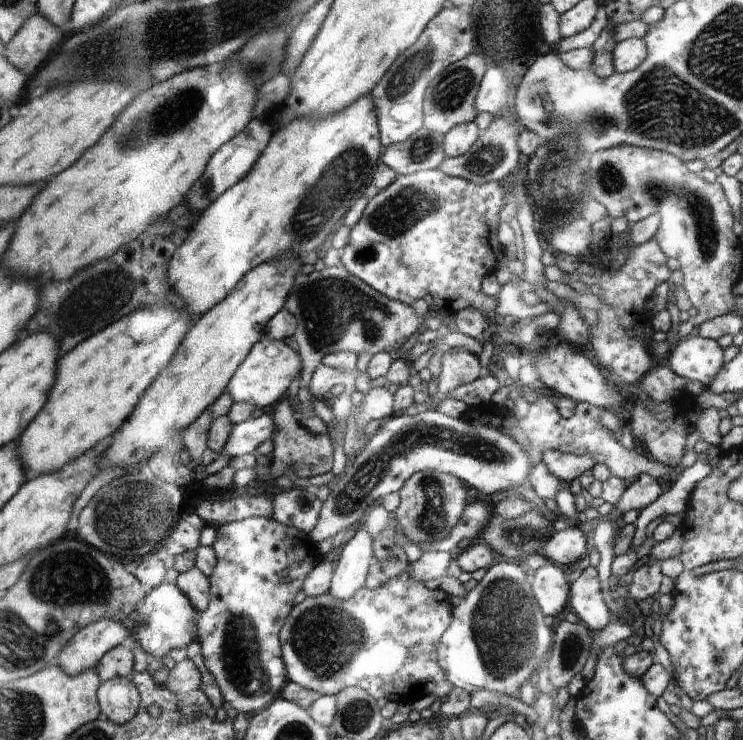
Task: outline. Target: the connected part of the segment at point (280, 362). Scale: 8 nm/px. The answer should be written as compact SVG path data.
M263 337L251 349L250 355L232 377L232 382L228 385L228 393L234 402L249 402L256 408L268 410L268 406L284 399L292 380L300 376L302 363L300 356L288 344L284 344L284 341Z

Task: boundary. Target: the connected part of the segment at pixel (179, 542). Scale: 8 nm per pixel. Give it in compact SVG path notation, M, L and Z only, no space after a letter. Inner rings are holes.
M185 512L176 530L165 541L167 553L177 557L196 550L201 546L199 540L205 526L205 522L195 512Z

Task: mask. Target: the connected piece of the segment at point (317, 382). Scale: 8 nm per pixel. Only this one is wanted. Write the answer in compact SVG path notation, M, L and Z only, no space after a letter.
M321 364L318 369L314 370L309 382L309 391L312 392L314 399L326 398L334 386L340 384L344 388L354 390L354 381L360 376L361 371L354 366L352 372L340 372L334 368L328 368Z

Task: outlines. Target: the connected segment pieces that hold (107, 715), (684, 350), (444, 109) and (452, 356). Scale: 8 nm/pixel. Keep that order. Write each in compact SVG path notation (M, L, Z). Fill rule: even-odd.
M116 677L102 681L99 700L104 720L126 724L136 716L141 696L131 679Z
M697 335L677 341L668 360L678 376L707 388L725 365L723 349L719 342Z
M469 54L454 64L447 66L438 76L435 76L428 85L423 100L423 127L432 132L445 135L456 125L466 125L474 121L479 114L475 106L478 86L486 76L488 62L482 56Z
M465 348L450 349L442 356L441 364L444 377L438 386L436 398L439 400L463 384L470 384L480 378L480 358L470 354Z

